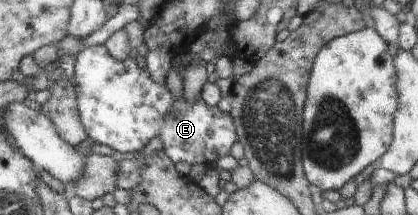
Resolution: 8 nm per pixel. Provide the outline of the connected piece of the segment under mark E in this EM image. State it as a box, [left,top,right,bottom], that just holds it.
[73,45,236,165]

